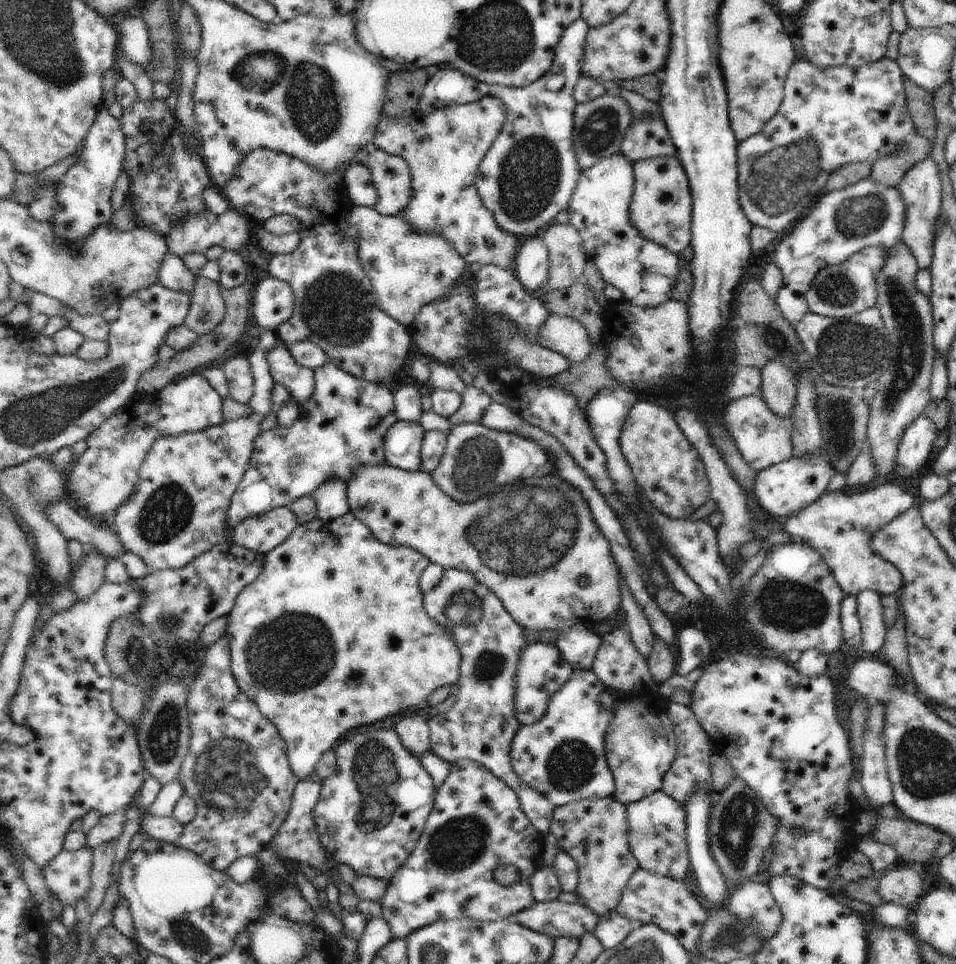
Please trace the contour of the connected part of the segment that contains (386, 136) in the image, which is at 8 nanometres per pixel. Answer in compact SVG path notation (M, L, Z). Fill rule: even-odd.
M486 95L479 101L448 106L427 115L388 117L382 112L373 143L391 155L401 156L412 175L412 198L403 217L419 233L436 233L447 238L467 265L496 265L513 270L522 242L502 232L491 210L484 206L474 179L479 164L498 136L506 118L504 103Z

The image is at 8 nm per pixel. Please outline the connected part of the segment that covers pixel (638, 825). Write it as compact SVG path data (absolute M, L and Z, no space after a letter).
M662 789L654 791L650 796L627 806L628 844L632 854L638 859L639 867L661 874L678 881L684 880L691 862L687 845L687 810L685 805L674 800Z

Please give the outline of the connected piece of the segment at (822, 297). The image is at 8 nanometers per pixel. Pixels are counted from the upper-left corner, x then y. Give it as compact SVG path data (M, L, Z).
M870 247L847 258L842 264L823 268L814 277L805 294L810 313L839 319L857 315L863 310L876 307L877 274L885 263L887 250Z

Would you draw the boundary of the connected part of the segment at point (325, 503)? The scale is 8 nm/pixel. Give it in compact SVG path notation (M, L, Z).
M341 478L324 481L311 496L317 502L317 518L322 520L324 526L350 511L347 482Z

